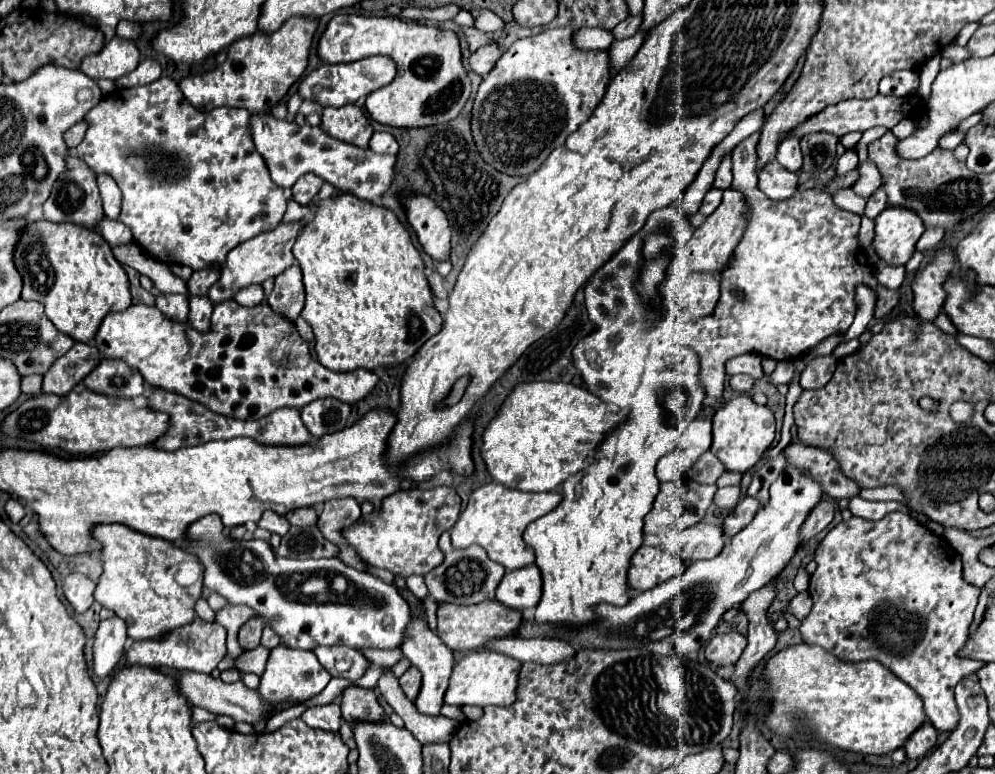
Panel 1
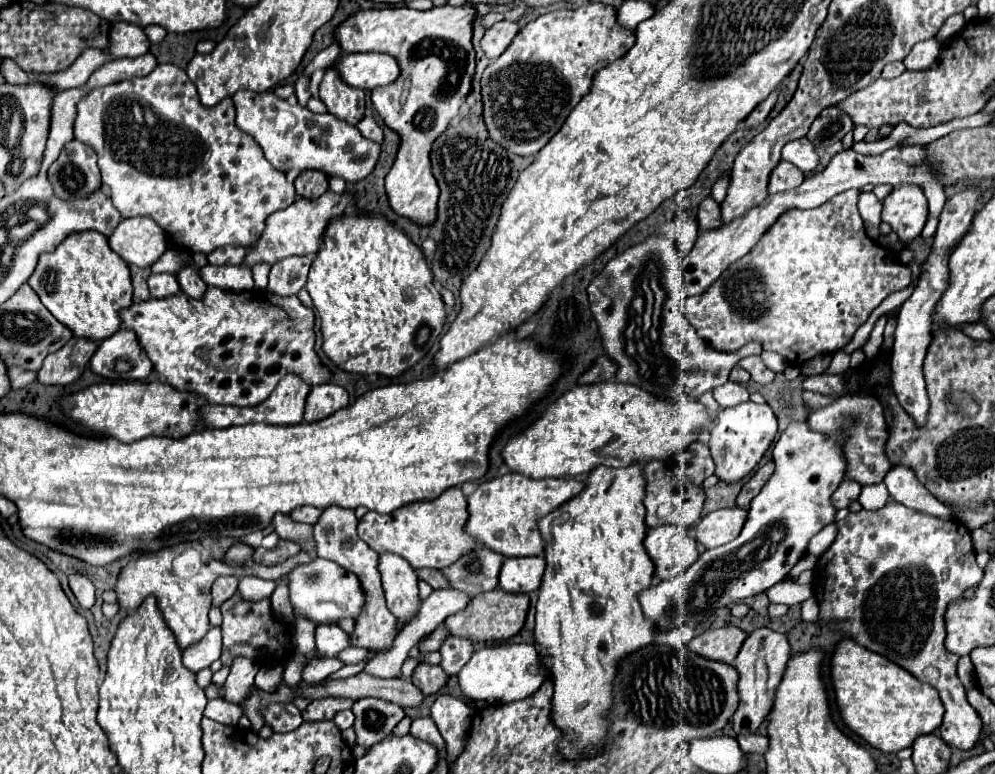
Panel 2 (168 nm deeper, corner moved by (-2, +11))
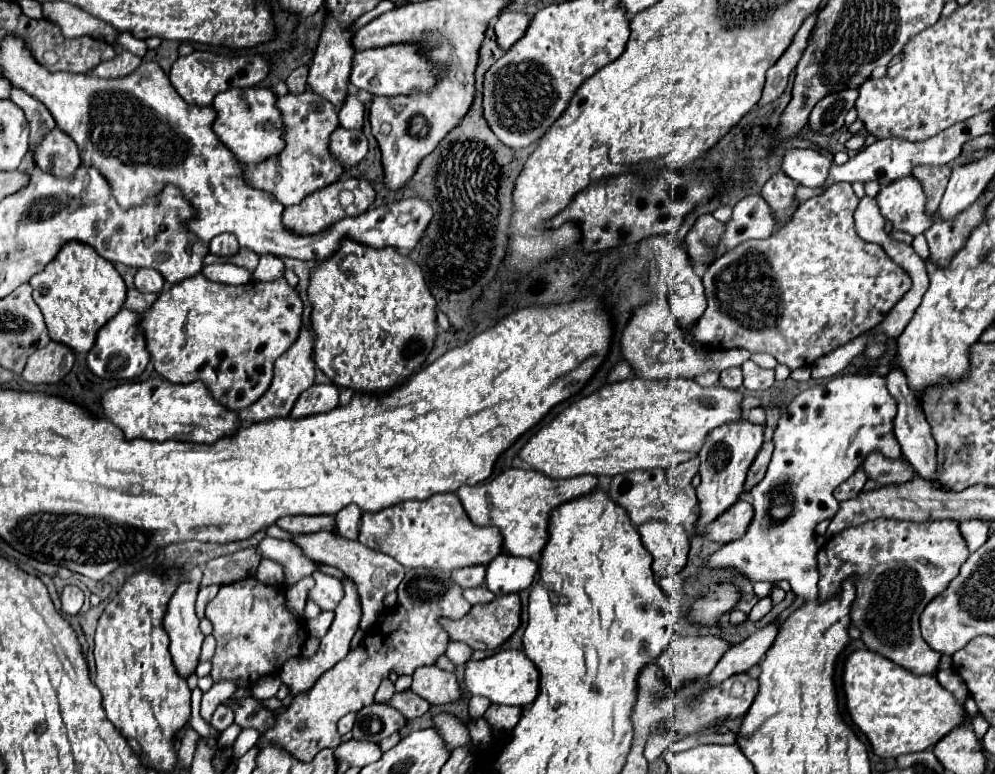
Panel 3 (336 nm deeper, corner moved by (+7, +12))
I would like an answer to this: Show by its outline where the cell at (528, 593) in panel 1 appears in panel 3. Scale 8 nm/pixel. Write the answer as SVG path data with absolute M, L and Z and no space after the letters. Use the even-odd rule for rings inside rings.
M500 553L488 563L486 587L494 595L518 593L532 585L536 571L538 571L538 565L532 559Z

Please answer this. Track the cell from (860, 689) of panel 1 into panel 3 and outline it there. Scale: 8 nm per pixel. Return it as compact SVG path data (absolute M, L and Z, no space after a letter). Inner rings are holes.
M868 649L852 651L842 667L846 709L856 727L868 737L878 757L898 757L936 745L948 731L960 725L964 707L956 703L936 677L918 677L890 659Z

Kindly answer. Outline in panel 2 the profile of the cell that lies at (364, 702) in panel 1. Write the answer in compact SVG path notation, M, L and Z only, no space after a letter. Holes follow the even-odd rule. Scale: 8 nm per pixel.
M361 698L351 710L355 714L353 728L357 732L357 744L367 748L385 740L405 718L405 710L401 706L379 698Z

